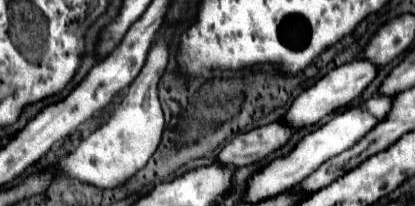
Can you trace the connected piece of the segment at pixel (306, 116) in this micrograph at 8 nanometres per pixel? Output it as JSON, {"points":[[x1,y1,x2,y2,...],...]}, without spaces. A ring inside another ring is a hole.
{"points":[[352,61,352,63,344,63,344,65,336,67,334,71,330,71,322,79,318,79,310,89,302,91,292,101,292,105,286,111,282,123,286,123,288,127,294,127,296,131,304,129,304,127,310,127,310,125,316,125,322,117,326,117,332,111,336,111,336,109,348,105,350,101,354,101,372,83,376,73,378,73,378,69,372,67,372,63,368,63,368,61]]}

